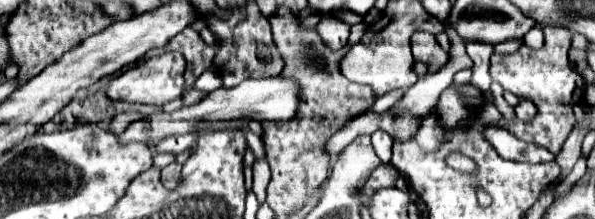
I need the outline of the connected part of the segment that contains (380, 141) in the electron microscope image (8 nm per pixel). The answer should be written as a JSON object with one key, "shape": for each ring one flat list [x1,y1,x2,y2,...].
{"shape":[[374,133,372,135,372,145,376,149,376,155,380,157,382,163,390,165,390,157,392,157,392,139,388,137,388,133]]}

